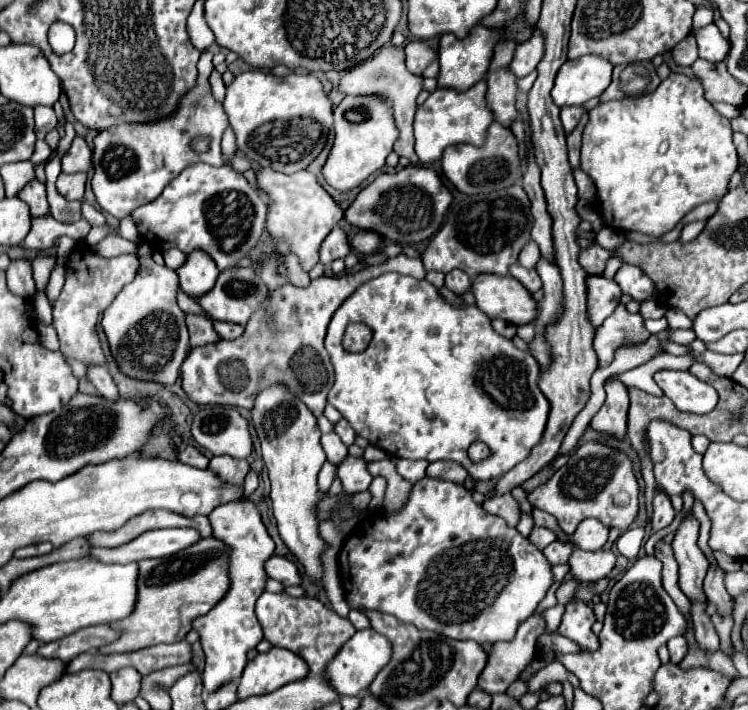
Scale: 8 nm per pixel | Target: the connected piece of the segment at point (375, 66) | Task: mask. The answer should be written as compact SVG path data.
M384 45L382 49L378 49L374 53L374 57L368 57L366 61L362 61L360 65L356 65L354 69L348 69L340 83L338 83L338 91L344 95L378 95L386 101L386 105L400 115L394 115L394 123L400 131L396 143L394 143L394 153L398 153L400 157L408 157L412 165L418 165L418 155L414 153L414 135L412 135L412 121L414 121L414 113L416 113L416 97L422 91L422 75L412 75L406 69L406 55L404 49L396 49L392 45Z

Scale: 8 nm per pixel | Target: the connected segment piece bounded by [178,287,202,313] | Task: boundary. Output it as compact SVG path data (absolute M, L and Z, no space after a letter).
M178 287L178 307L180 307L182 311L186 311L186 313L202 313L202 311L198 309L196 301L194 301L192 297L188 297L180 287Z

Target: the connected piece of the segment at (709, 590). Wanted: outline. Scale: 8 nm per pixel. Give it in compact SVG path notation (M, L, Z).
M710 567L704 581L704 593L708 601L716 605L716 613L722 617L728 617L732 615L732 597L726 593L722 579L724 579L724 571L720 567Z

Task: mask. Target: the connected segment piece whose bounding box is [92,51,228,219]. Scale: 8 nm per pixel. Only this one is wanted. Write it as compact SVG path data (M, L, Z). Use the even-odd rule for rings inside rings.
M204 51L198 61L196 85L182 97L182 101L178 101L174 113L150 123L120 123L106 131L100 131L94 137L92 191L98 205L106 213L114 215L116 219L130 215L140 205L154 201L162 193L162 189L180 175L182 169L198 161L204 161L208 165L224 165L220 141L224 129L228 127L228 117L210 91L208 77L212 69L212 53ZM196 135L212 137L210 151L198 155L190 149L190 141Z

